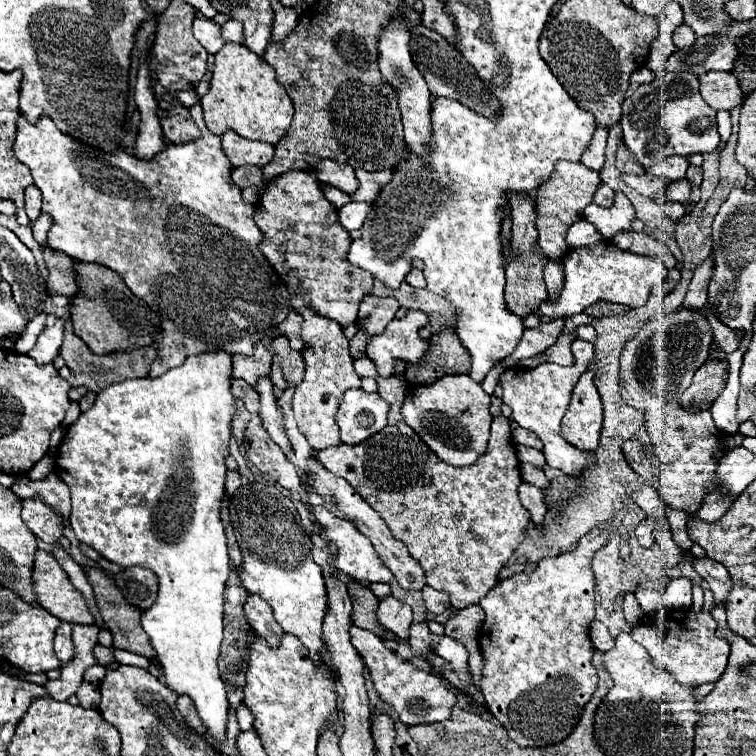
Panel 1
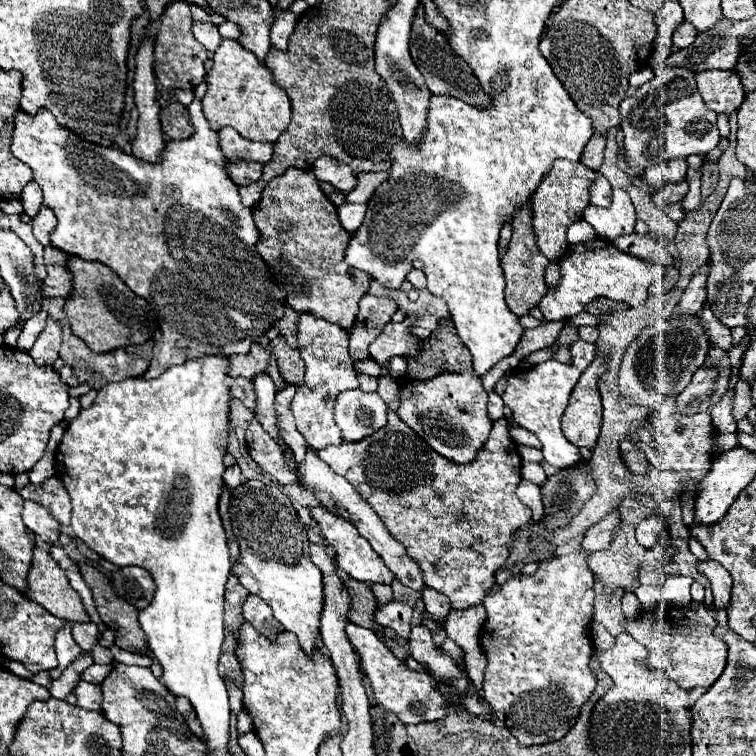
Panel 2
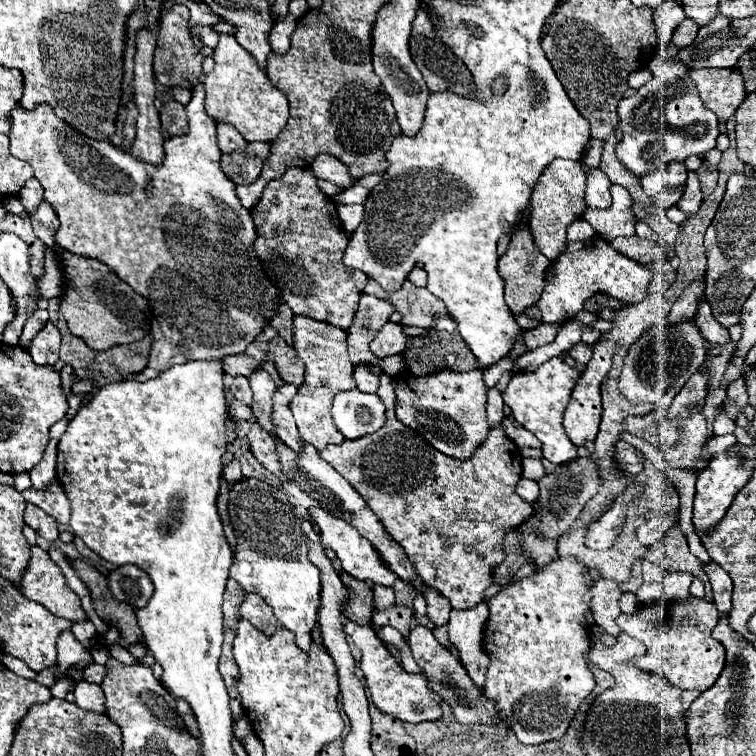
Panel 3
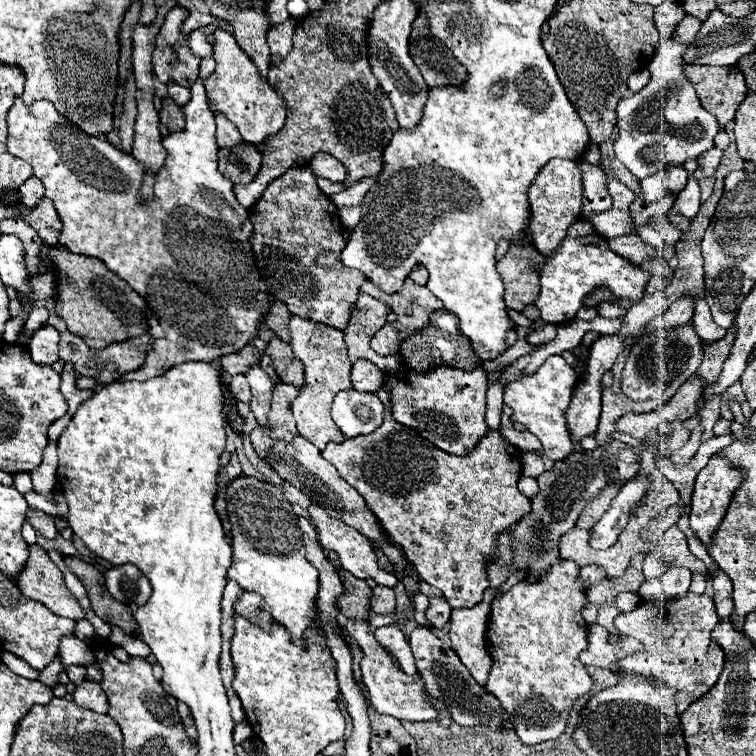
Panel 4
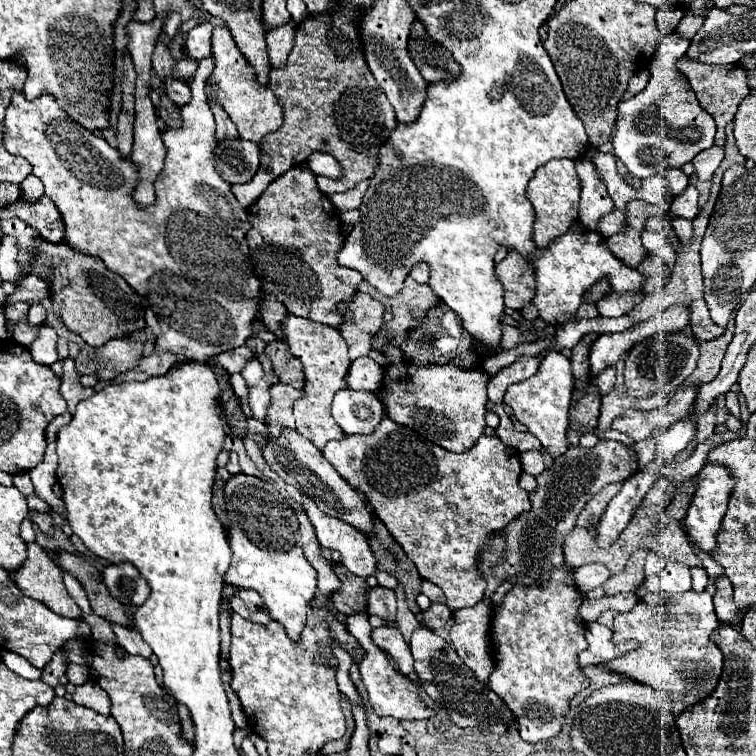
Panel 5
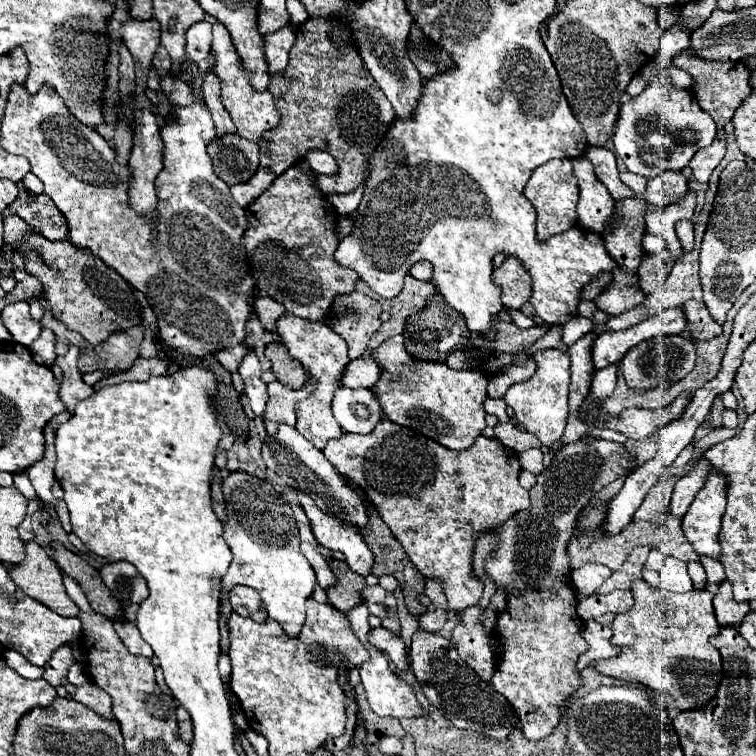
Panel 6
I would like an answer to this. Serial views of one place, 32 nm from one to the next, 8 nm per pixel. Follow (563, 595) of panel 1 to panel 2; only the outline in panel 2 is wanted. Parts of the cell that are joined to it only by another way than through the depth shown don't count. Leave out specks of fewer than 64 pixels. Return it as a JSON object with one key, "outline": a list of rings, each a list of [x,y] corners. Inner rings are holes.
{"outline":[[[610,512],[608,516],[604,516],[604,520],[588,528],[588,532],[584,534],[582,548],[590,552],[608,548],[612,542],[612,536],[616,534],[616,528],[620,528],[620,516],[616,516],[616,512]],[[566,554],[542,562],[532,576],[510,578],[498,588],[498,592],[488,594],[482,600],[488,612],[480,634],[482,650],[488,658],[482,686],[484,700],[492,704],[496,716],[524,746],[560,740],[574,724],[580,706],[596,688],[596,676],[588,666],[592,654],[592,584],[594,576],[586,564],[586,558],[582,554]]]}

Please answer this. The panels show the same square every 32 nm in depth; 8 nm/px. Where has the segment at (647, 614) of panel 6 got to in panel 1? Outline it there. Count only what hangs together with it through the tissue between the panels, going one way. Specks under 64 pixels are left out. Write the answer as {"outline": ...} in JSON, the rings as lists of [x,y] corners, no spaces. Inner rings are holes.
{"outline":[[[660,608],[658,612],[644,616],[638,624],[634,624],[630,636],[648,650],[650,660],[656,666],[666,668],[682,686],[696,688],[700,684],[716,682],[728,662],[730,644],[716,638],[714,632],[716,620],[710,612],[694,612],[692,608]],[[660,628],[664,628],[664,636],[660,636]]]}

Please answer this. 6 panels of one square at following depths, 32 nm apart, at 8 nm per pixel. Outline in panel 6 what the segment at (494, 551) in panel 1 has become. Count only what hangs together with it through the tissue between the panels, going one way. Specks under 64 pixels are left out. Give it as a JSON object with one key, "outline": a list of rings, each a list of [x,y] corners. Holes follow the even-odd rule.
{"outline":[[[390,420],[378,422],[370,434],[342,434],[342,438],[332,438],[322,452],[344,478],[368,494],[414,566],[426,578],[442,580],[452,610],[464,610],[480,600],[482,584],[470,568],[476,534],[496,528],[518,510],[530,506],[528,490],[518,484],[520,462],[516,452],[502,446],[496,438],[484,436],[478,436],[470,448],[456,452]]]}

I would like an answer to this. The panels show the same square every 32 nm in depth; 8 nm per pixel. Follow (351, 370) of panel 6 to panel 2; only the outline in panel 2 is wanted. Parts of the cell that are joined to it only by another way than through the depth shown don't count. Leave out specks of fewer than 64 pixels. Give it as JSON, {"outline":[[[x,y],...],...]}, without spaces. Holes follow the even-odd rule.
{"outline":[[[358,372],[358,380],[360,380],[360,390],[376,392],[376,388],[378,388],[378,378],[376,376],[368,376],[364,372]]]}

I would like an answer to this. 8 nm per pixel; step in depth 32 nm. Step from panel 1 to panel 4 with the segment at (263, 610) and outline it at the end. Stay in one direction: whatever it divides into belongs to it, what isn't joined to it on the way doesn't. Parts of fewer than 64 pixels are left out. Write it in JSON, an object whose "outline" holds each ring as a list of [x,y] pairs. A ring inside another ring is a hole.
{"outline":[[[244,590],[240,594],[240,600],[236,600],[236,604],[234,604],[234,610],[236,610],[236,614],[244,616],[246,620],[250,620],[252,624],[258,624],[264,630],[270,630],[270,624],[274,622],[274,618],[270,616],[270,608],[256,592]]]}

